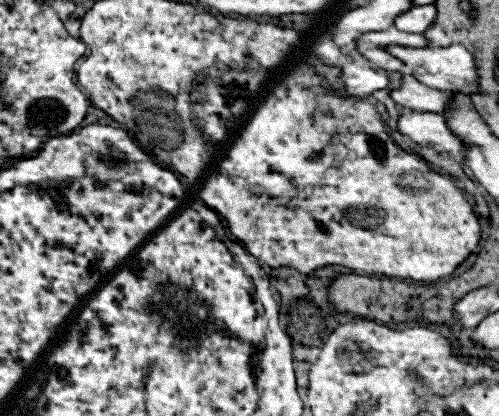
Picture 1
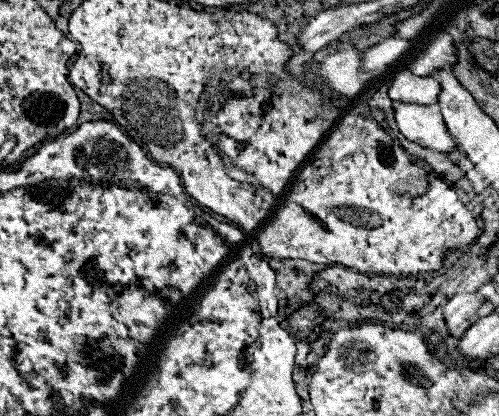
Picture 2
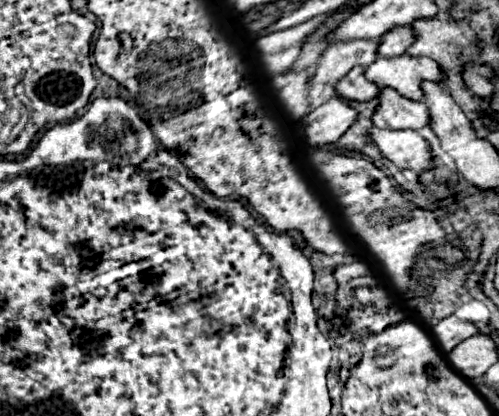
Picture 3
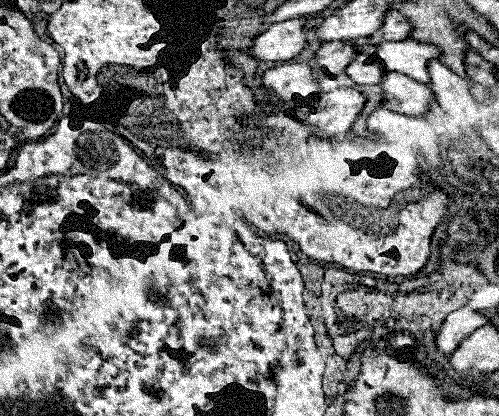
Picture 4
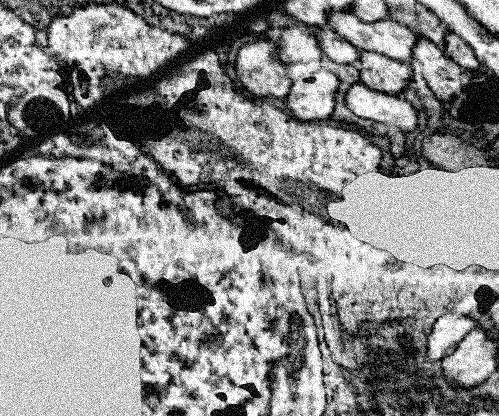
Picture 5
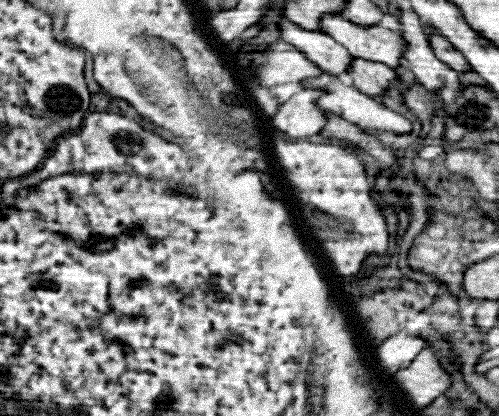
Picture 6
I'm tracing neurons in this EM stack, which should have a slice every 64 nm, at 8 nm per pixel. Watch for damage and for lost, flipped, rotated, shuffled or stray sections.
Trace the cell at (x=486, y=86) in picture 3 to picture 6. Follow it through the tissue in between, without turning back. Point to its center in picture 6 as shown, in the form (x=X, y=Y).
(x=458, y=63)

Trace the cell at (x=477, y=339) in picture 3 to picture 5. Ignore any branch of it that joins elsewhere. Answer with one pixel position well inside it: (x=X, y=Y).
(x=475, y=360)

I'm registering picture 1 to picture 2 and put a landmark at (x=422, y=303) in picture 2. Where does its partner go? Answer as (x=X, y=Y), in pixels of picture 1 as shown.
(x=425, y=306)

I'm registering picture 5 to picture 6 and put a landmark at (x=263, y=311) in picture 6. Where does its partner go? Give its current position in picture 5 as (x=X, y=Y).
(x=241, y=308)

